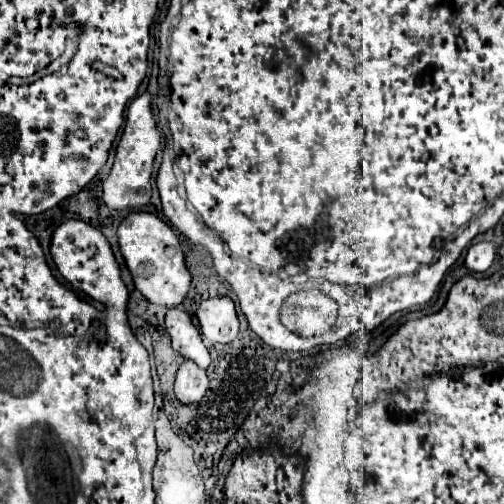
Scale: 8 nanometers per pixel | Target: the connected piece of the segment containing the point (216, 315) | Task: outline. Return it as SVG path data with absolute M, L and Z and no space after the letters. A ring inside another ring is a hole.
M227 296L203 300L197 308L197 318L199 326L203 326L203 336L207 336L211 342L229 344L239 332L235 304Z

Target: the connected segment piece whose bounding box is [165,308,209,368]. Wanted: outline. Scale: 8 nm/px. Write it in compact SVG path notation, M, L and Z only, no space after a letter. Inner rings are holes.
M169 308L165 316L165 328L173 340L173 348L201 368L209 366L209 350L205 348L199 330L193 326L191 316L179 308Z

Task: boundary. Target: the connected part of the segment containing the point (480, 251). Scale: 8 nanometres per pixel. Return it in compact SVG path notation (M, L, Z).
M487 240L473 244L473 246L467 250L465 266L467 266L469 270L473 270L473 272L485 272L485 270L493 264L493 260L495 260L495 256L497 256L497 248L499 248L499 246L497 246L495 242L487 242Z

